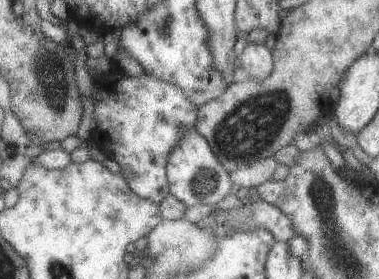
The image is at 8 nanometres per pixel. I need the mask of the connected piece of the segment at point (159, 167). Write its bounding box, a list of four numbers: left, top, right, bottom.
[89,66,198,203]

